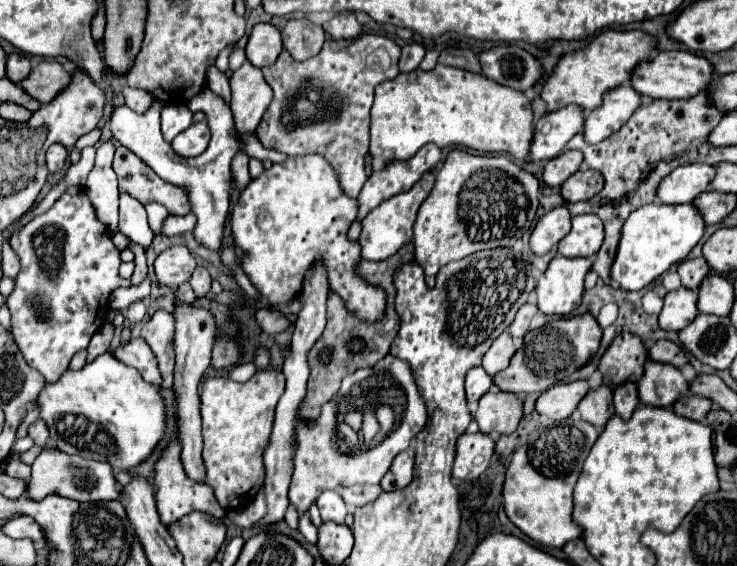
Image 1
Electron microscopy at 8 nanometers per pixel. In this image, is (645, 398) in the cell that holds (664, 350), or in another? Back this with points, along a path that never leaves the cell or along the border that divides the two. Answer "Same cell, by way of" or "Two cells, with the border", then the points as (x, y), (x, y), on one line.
Two cells, with the border (649, 359), (653, 360), (654, 362), (672, 364), (672, 366), (675, 366), (676, 368), (680, 369)

